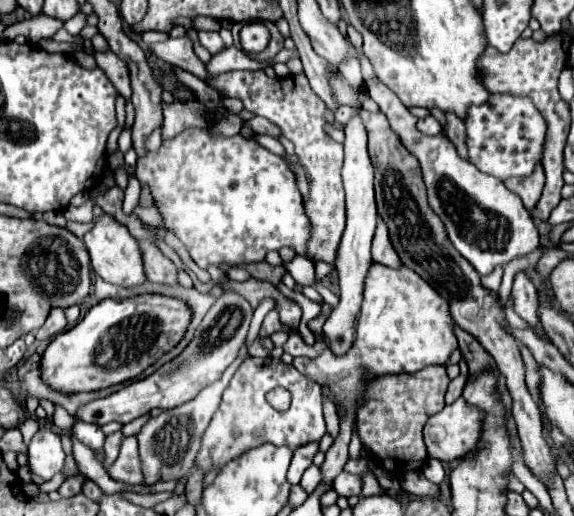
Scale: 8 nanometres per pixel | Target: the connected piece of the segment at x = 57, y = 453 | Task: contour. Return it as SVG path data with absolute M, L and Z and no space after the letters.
M37 431L29 445L29 467L31 473L49 481L63 467L63 447L61 439L53 431Z

